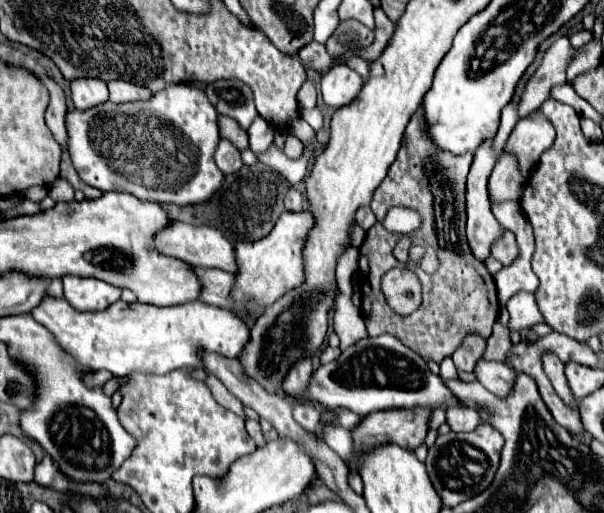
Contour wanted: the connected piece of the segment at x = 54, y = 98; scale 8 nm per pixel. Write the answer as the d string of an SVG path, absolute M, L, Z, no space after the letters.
M33 73L49 91L49 107L45 113L45 123L51 129L53 137L57 139L57 143L61 143L63 147L67 147L67 135L65 135L65 113L67 113L67 105L65 105L65 95L63 89L49 77L43 75L39 77L37 73Z

